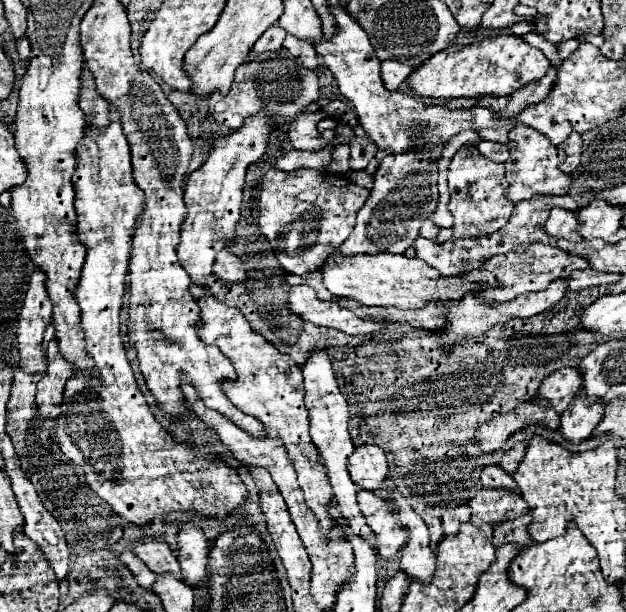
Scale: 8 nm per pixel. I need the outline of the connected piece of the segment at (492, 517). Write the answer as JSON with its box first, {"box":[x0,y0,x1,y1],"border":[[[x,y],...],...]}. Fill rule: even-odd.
{"box":[469,489,529,525],"border":[[[481,489],[477,497],[469,501],[469,507],[473,511],[471,521],[475,525],[481,525],[481,523],[495,525],[499,521],[513,519],[529,511],[521,495],[509,489]]]}

